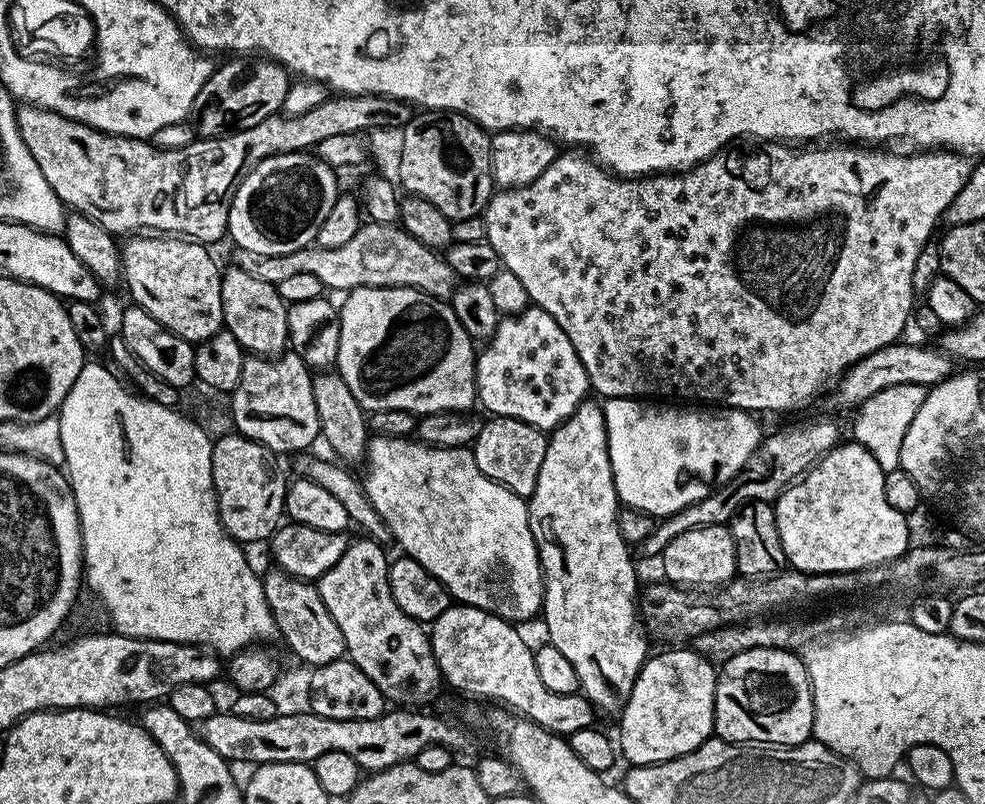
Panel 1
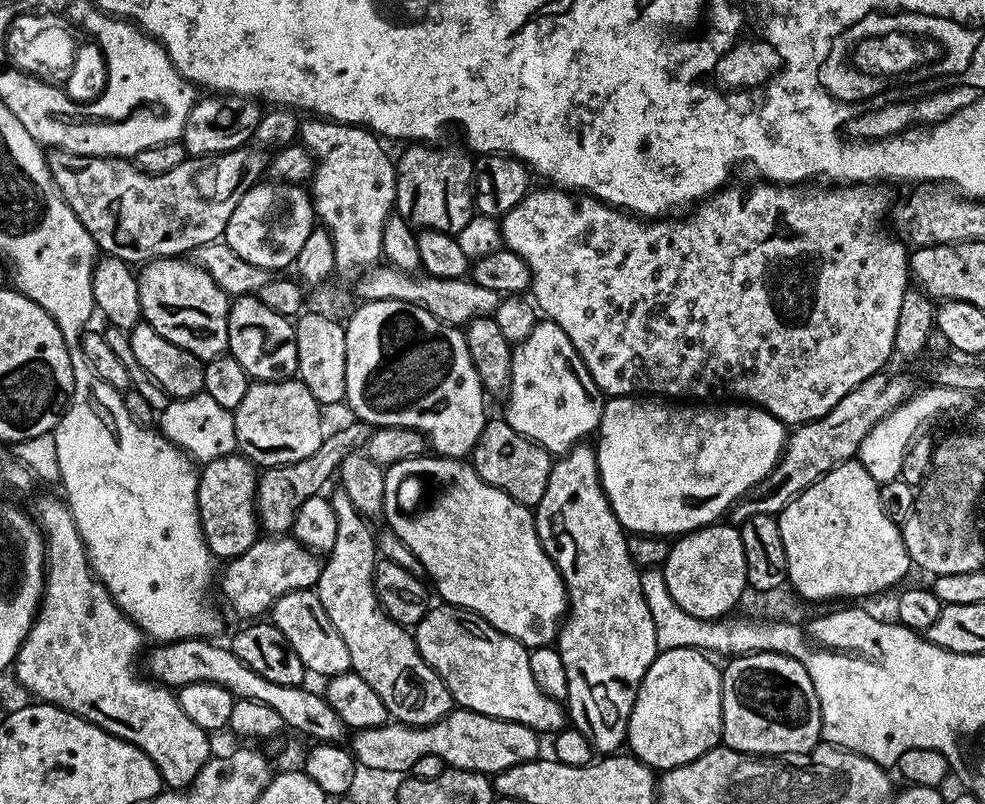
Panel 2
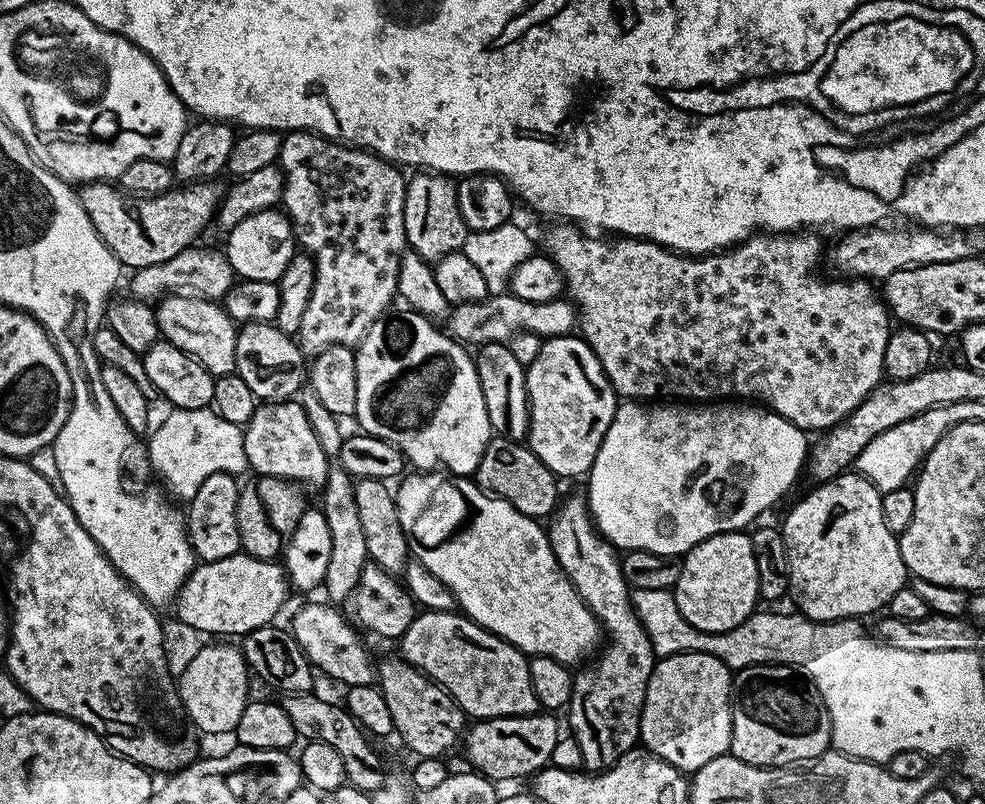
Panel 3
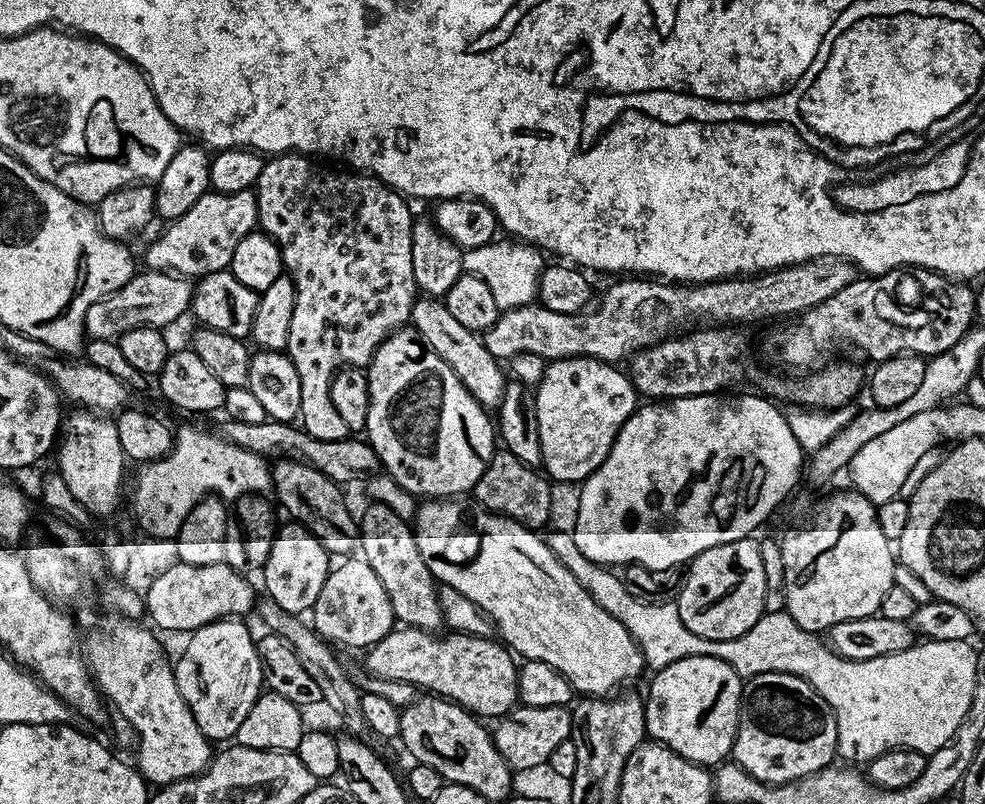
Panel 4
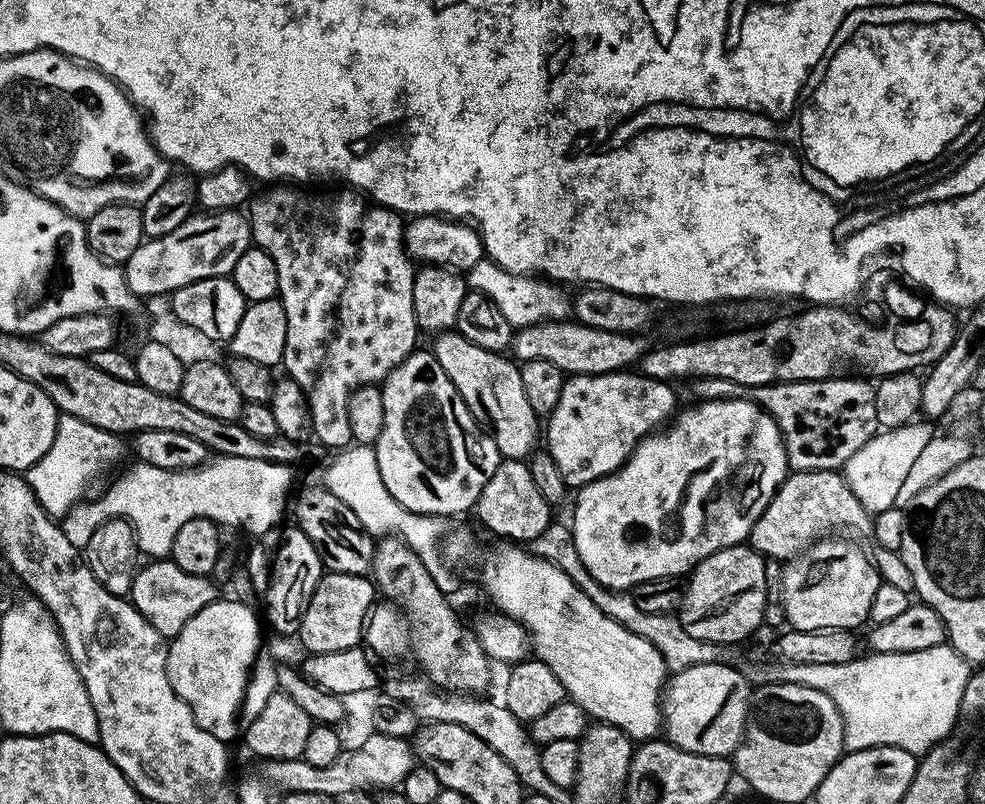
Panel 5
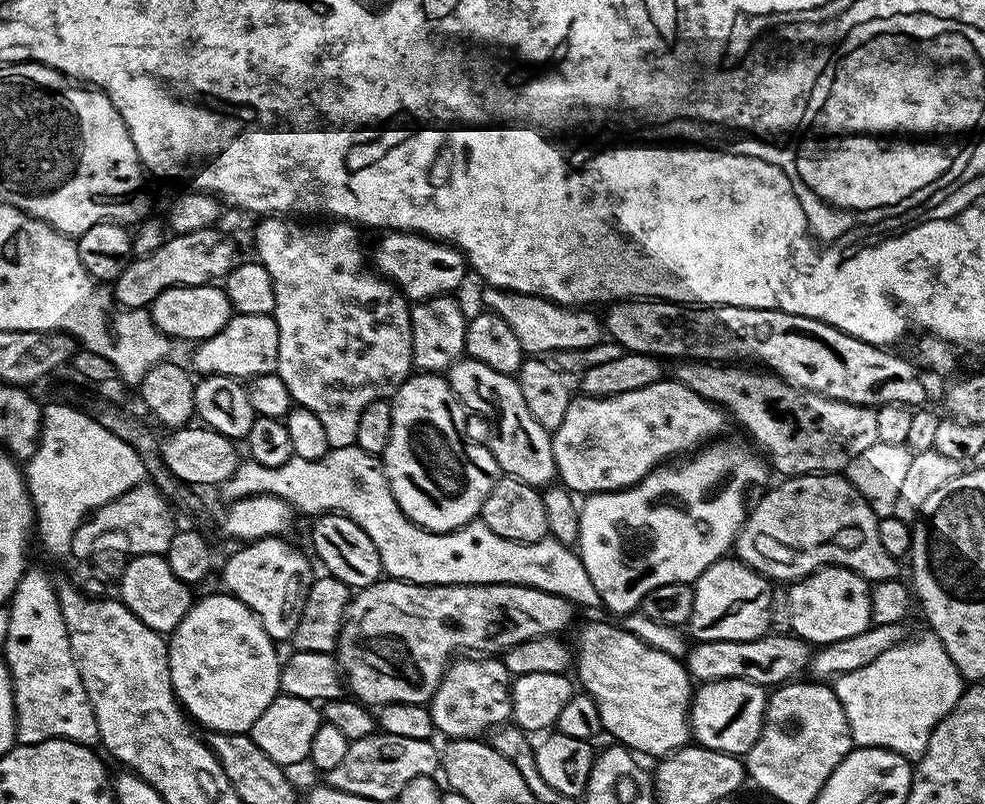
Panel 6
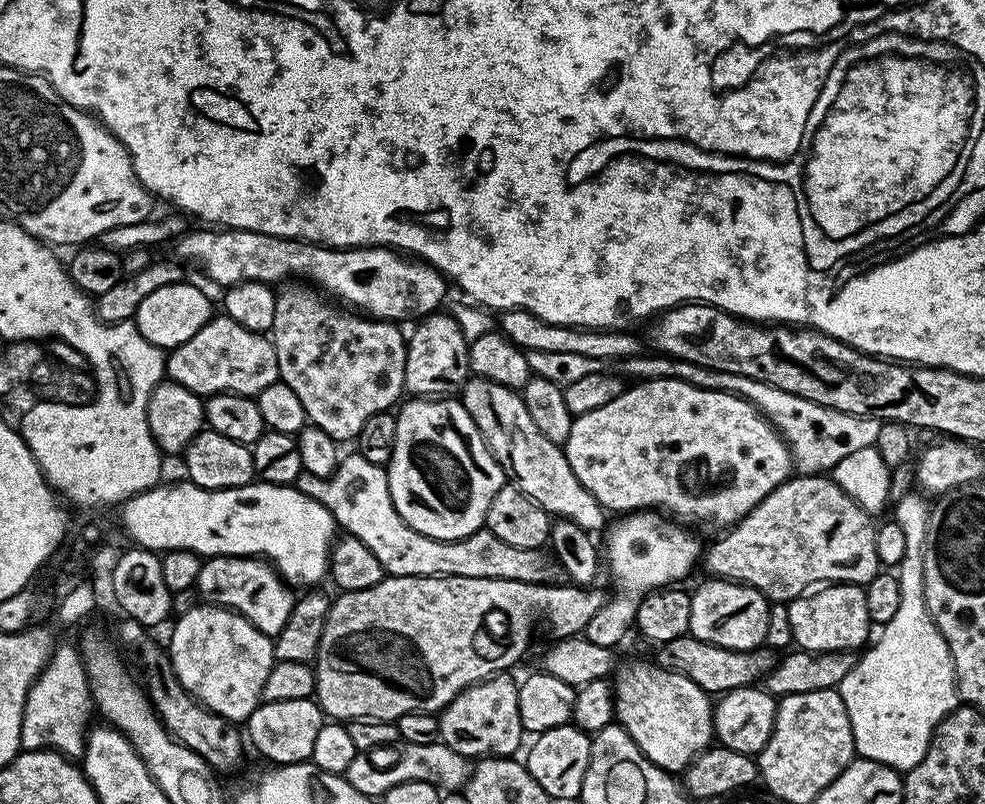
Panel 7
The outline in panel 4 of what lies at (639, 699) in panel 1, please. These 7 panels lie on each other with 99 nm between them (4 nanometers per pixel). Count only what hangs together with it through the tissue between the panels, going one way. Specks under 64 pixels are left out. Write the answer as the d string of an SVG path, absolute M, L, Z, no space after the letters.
M684 656L680 660L668 660L664 667L655 673L656 676L648 684L648 696L644 700L644 731L657 744L665 744L670 750L674 750L674 754L678 754L682 758L686 758L695 764L703 764L705 766L716 766L721 762L729 759L732 751L732 743L736 740L736 731L738 730L738 722L740 721L740 695L744 693L744 685L742 677L734 671L734 669L726 662L722 662L713 656Z

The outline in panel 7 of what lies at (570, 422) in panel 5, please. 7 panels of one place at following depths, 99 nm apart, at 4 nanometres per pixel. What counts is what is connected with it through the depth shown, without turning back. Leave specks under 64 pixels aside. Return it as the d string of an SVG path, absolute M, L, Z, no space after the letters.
M678 379L645 380L625 387L624 392L622 394L618 394L618 398L614 398L614 402L606 402L606 406L598 406L598 410L584 410L581 412L581 416L577 415L575 419L573 419L572 425L570 426L569 436L562 442L564 454L569 460L570 468L577 476L577 480L581 486L593 495L594 499L597 500L603 509L607 510L609 513L616 512L612 514L627 514L637 510L659 510L661 513L667 514L669 517L675 518L677 521L683 522L685 525L695 526L697 529L722 528L721 530L728 530L732 528L733 525L739 523L739 521L743 519L748 512L759 506L764 498L771 494L771 492L774 491L774 489L781 483L791 477L794 472L793 457L789 451L788 445L784 441L784 437L782 437L776 428L773 427L771 421L760 411L760 409L758 409L752 402L744 399L743 396L737 396L733 392L720 392L718 389L699 388L696 385L688 384L686 381Z

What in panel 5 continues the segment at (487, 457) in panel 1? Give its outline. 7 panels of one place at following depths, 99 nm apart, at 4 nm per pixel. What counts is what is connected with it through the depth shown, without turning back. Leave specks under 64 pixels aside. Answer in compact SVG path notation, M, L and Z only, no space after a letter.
M501 459L498 470L490 474L490 482L482 486L482 494L478 494L478 502L474 509L474 516L480 519L484 528L489 528L499 539L504 542L531 542L546 530L548 524L553 523L553 505L542 498L538 485L534 483L527 463L523 459Z

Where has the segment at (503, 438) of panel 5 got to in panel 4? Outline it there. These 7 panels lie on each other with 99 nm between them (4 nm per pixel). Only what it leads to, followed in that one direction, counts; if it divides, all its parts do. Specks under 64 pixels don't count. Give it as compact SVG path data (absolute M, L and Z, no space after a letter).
M417 297L415 303L412 304L409 321L424 343L435 350L435 353L443 361L446 361L451 369L458 374L459 380L485 409L492 410L503 403L504 390L508 381L505 369L496 356L486 350L483 339L477 333L466 330L464 325L456 321L454 314L445 308L441 299Z

